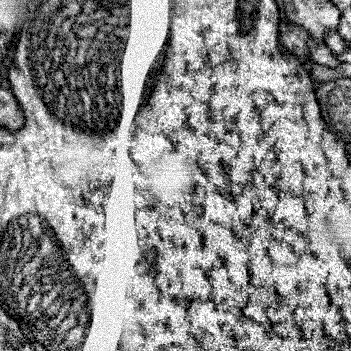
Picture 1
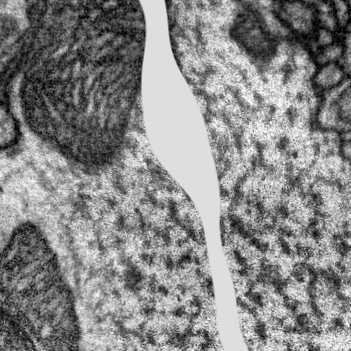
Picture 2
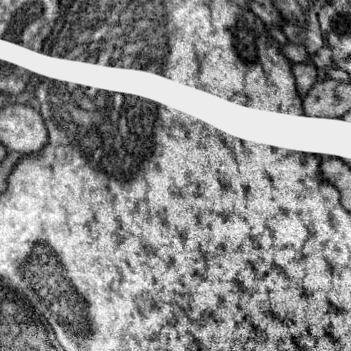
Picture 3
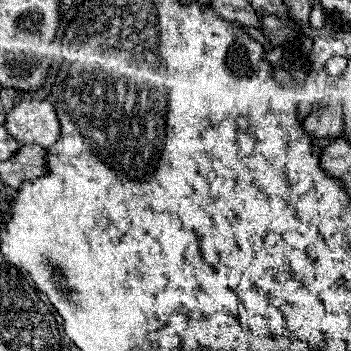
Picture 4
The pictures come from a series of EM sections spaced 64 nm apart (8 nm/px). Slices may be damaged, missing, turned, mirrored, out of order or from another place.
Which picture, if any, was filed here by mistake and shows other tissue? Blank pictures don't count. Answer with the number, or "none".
none

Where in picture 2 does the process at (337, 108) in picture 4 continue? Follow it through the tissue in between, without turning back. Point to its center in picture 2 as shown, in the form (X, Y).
(330, 116)

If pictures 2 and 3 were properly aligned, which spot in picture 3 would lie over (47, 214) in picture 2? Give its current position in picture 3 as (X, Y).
(59, 220)

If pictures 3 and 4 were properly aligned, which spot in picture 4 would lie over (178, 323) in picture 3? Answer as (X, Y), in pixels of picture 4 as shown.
(187, 311)

